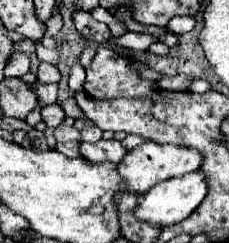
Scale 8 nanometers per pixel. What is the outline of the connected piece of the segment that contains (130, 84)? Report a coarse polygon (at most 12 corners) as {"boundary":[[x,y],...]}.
{"boundary":[[100,46],[86,70],[94,98],[144,96],[152,82],[128,58]]}

